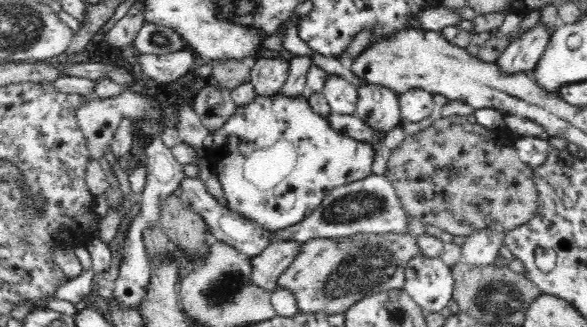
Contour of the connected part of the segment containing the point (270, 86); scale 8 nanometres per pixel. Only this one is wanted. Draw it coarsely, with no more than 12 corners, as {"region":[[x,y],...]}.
{"region":[[282,57],[251,62],[258,95],[279,93],[290,63]]}

